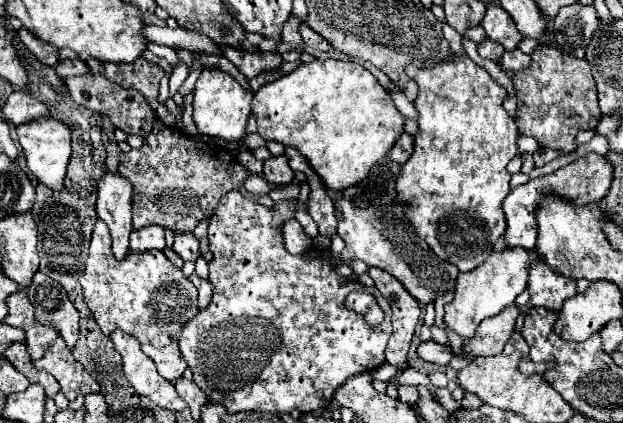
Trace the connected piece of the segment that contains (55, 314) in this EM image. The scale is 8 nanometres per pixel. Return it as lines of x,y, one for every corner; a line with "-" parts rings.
36,272
32,284
26,288
26,294
36,308
36,320
54,326
66,340
68,348
72,348
78,340
80,316
74,304
70,302
64,286
48,278
46,274

